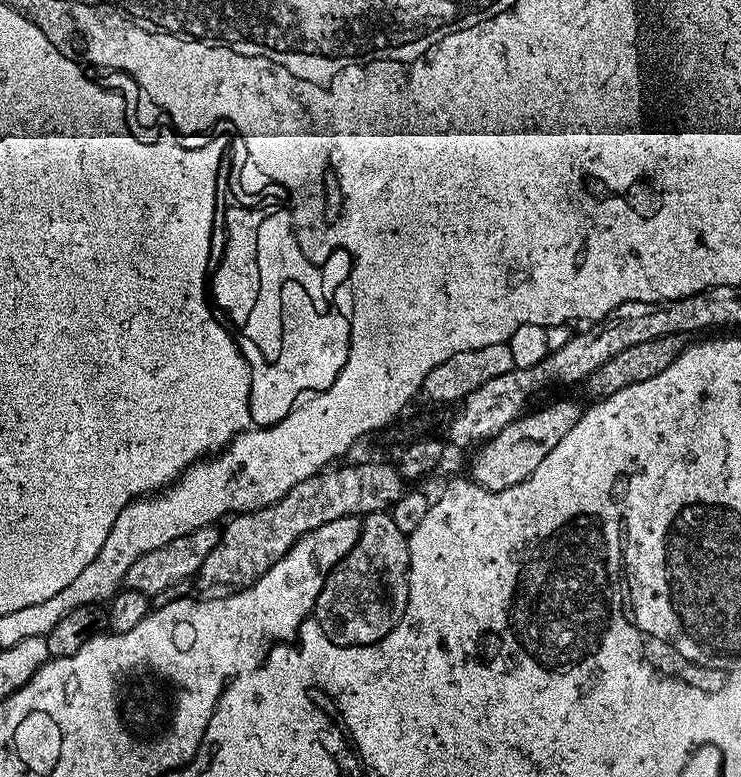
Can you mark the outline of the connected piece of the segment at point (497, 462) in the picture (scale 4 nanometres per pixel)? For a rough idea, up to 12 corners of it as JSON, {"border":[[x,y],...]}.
{"border":[[558,400],[475,449],[470,479],[491,492],[526,482],[574,430]]}

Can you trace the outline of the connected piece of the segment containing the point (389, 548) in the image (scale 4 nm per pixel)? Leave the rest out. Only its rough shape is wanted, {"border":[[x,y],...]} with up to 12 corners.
{"border":[[363,517],[314,619],[342,647],[373,644],[408,605],[408,536]]}

